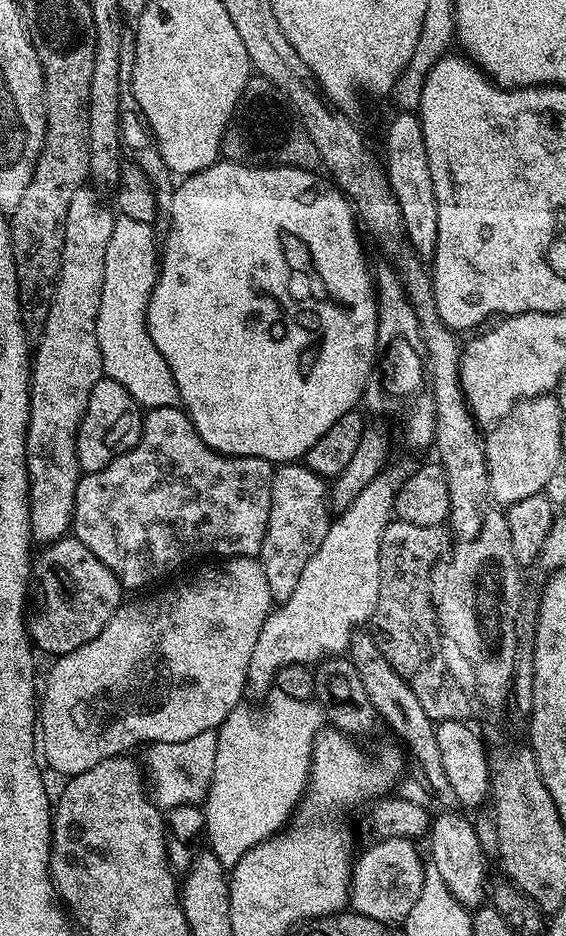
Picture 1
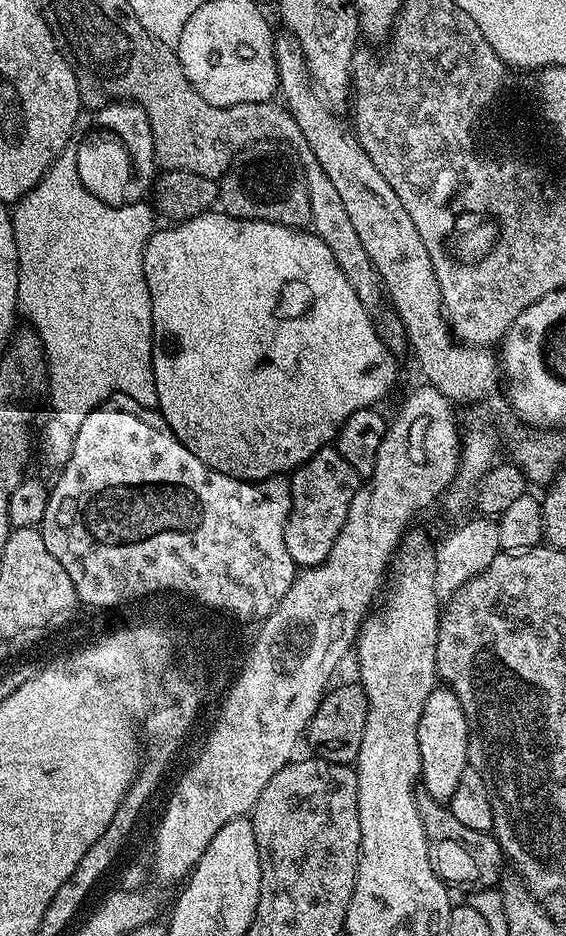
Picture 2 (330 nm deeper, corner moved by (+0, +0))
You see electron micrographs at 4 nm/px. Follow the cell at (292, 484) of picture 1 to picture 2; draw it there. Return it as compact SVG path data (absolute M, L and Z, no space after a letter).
M329 446L315 452L305 464L291 473L290 483L292 485L292 509L286 522L286 550L290 550L290 558L301 569L313 568L320 564L330 554L330 546L334 546L334 538L342 530L346 522L346 514L350 510L350 502L354 494L359 490L362 478L342 458L342 454L334 446Z

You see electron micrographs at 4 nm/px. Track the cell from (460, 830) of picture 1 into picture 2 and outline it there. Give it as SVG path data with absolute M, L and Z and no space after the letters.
M437 686L426 698L426 706L422 706L422 718L418 718L418 754L420 755L419 783L423 791L430 794L430 798L441 802L451 801L458 781L462 779L462 770L466 770L468 763L468 723L466 714L458 702L456 695L447 686Z

